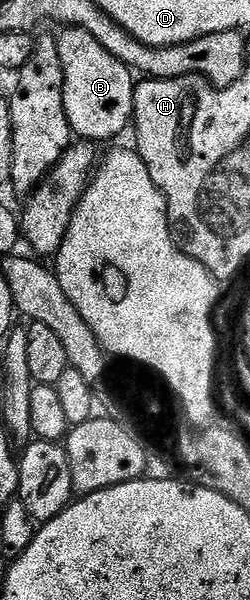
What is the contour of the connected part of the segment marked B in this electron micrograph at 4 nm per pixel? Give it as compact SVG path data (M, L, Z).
M80 27L58 32L61 69L65 69L65 113L72 132L80 140L111 139L128 130L135 114L136 76L109 49L97 42L97 37Z

